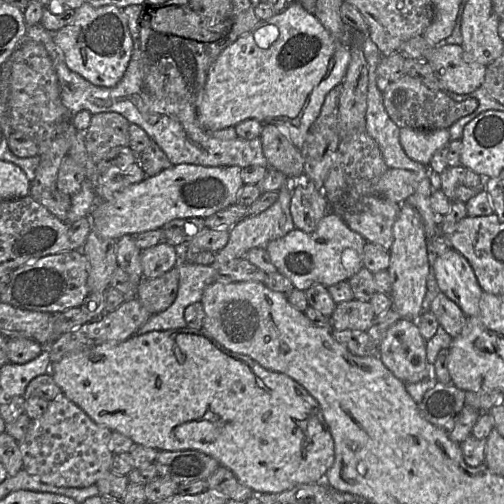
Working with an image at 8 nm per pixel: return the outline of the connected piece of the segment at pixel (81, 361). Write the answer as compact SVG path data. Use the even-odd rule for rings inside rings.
M188 326L180 329L151 331L133 335L119 343L104 343L84 350L71 352L56 363L51 363L49 373L62 390L62 394L81 408L95 423L117 431L145 447L158 451L199 450L230 469L237 479L254 493L281 493L297 485L318 483L333 465L334 439L317 400L297 381L286 374L268 370L250 357L231 352L209 337L201 329Z

